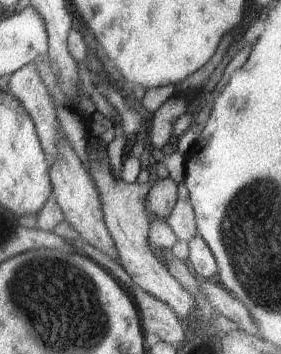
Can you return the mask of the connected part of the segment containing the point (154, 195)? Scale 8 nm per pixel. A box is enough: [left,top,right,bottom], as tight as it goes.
[146,176,177,221]

